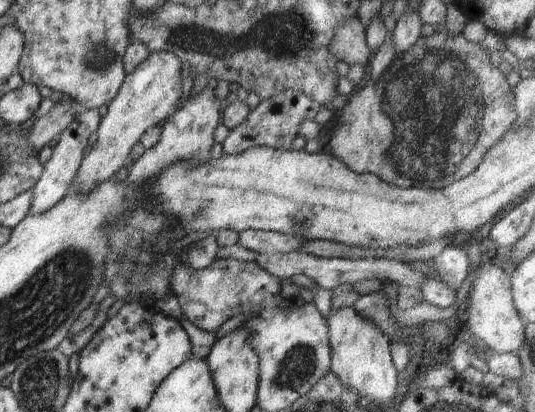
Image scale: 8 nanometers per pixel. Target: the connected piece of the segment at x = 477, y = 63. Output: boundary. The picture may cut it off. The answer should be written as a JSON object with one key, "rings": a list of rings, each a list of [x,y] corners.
{"rings":[[[441,28],[431,36],[420,35],[420,38],[403,53],[397,54],[392,62],[389,62],[387,69],[381,77],[372,79],[372,76],[365,77],[363,83],[356,88],[346,99],[345,105],[338,111],[335,121],[332,122],[334,132],[330,133],[330,139],[326,142],[325,149],[343,160],[346,166],[355,173],[376,175],[391,186],[402,188],[434,188],[441,189],[452,184],[455,180],[468,176],[479,165],[481,158],[498,142],[504,133],[510,129],[517,119],[515,112],[514,91],[511,90],[506,81],[506,76],[501,73],[490,61],[490,51],[482,44],[468,42],[461,34],[450,36],[445,28]]]}

